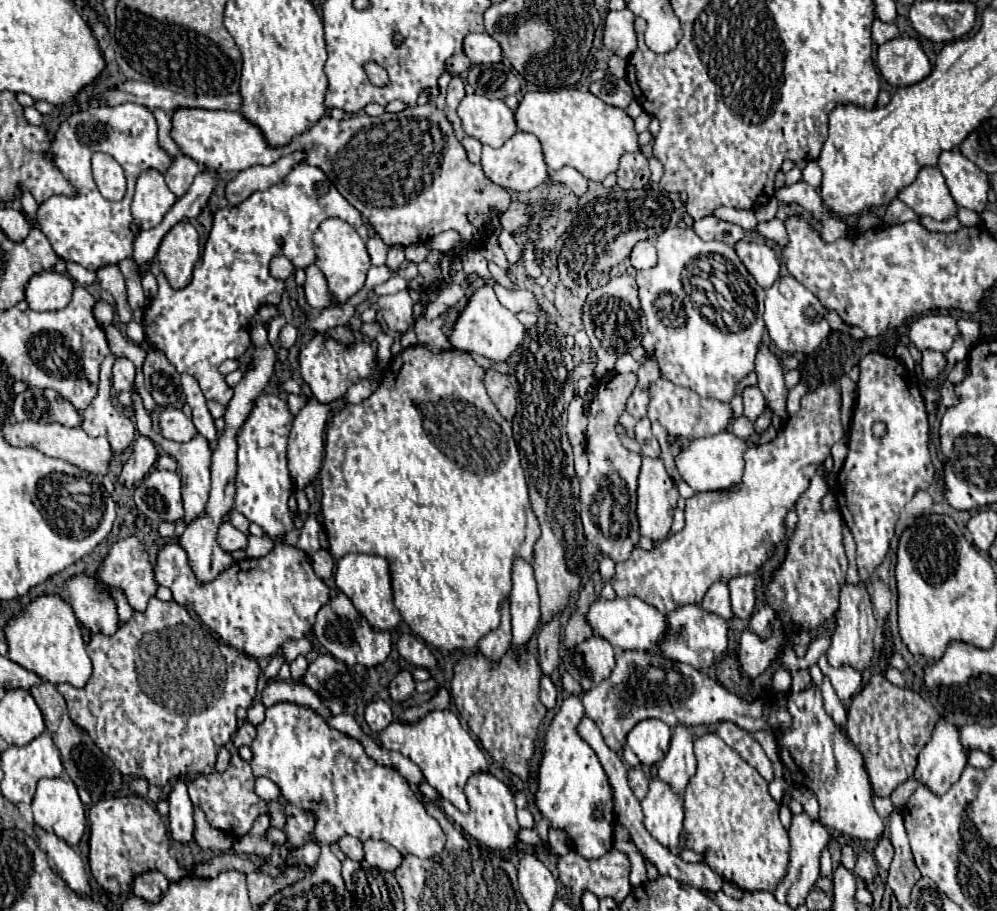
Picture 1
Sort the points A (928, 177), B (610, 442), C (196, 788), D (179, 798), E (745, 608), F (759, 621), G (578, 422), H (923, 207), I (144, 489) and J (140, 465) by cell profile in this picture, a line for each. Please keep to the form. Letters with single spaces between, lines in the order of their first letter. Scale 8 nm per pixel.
A H
B
C
D
E
F
G
I
J

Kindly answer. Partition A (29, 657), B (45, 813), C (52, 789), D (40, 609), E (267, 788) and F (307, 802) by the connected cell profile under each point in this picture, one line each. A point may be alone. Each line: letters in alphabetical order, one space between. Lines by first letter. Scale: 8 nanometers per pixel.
A D
B C
E
F

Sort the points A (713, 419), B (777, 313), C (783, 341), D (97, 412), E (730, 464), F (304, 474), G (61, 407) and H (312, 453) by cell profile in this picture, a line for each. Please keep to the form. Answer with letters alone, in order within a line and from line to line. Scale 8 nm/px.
A
B C
D
E
F H
G

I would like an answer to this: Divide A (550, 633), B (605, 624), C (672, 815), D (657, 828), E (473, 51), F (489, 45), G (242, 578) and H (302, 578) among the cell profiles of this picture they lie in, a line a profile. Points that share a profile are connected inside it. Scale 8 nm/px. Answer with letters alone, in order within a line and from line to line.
A
B
C D
E F
G H

